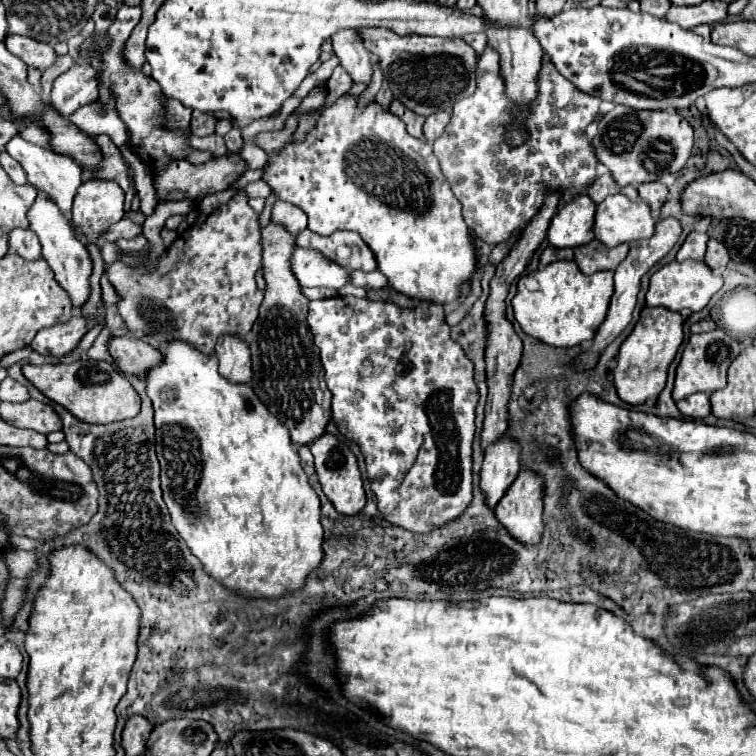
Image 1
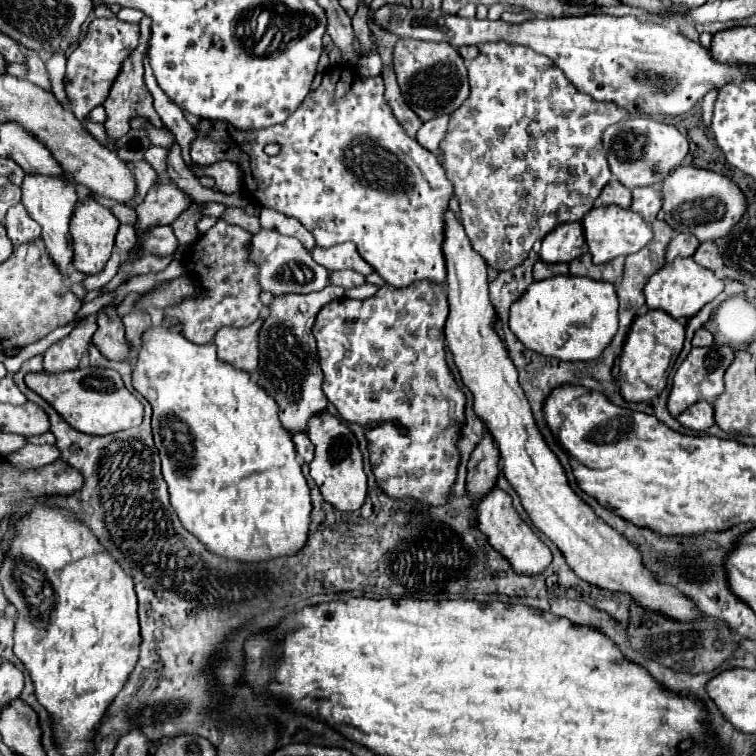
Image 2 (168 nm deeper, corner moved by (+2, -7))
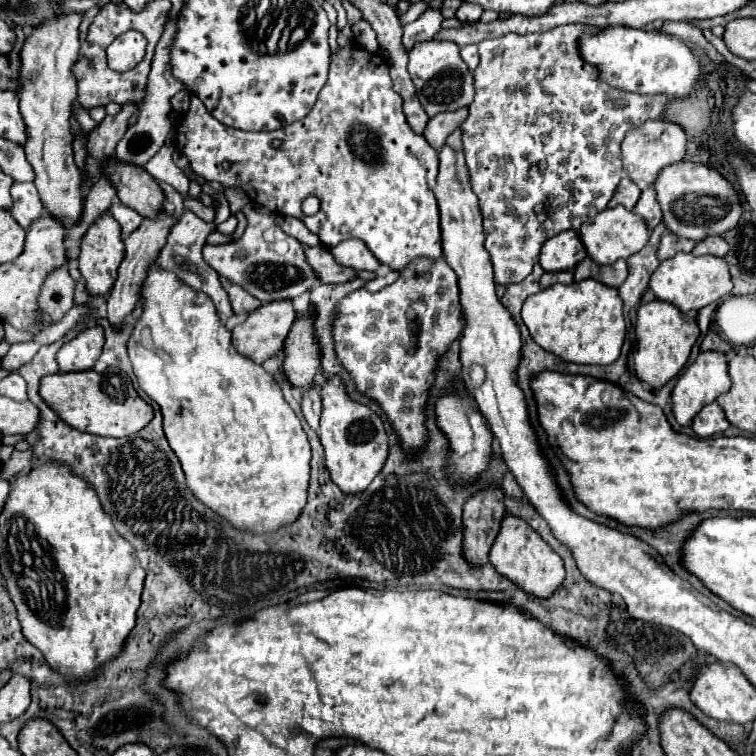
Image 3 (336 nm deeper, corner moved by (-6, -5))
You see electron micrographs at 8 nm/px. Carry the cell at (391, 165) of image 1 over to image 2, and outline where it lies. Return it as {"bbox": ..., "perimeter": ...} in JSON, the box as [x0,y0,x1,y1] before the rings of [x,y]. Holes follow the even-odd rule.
{"bbox":[191,66,453,288],"perimeter":[[[335,66],[323,76],[321,86],[307,94],[285,124],[241,132],[227,122],[201,120],[195,132],[197,136],[191,142],[191,158],[195,164],[211,166],[219,160],[239,164],[243,172],[241,192],[263,208],[273,208],[285,216],[297,218],[315,236],[317,246],[331,248],[351,240],[361,258],[395,288],[405,288],[417,280],[445,282],[445,258],[441,252],[445,228],[443,214],[453,194],[453,184],[447,180],[435,154],[405,134],[383,98],[381,76],[363,78],[351,66]],[[269,142],[281,144],[277,156],[267,156],[263,152]]]}

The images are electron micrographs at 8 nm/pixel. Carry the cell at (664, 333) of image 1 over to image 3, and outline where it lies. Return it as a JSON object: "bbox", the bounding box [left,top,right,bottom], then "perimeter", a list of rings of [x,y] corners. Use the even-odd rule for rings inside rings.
{"bbox":[633,300,699,388],"perimeter":[[[653,300],[653,302],[641,304],[637,308],[635,334],[637,334],[637,352],[633,356],[635,374],[647,386],[661,388],[671,378],[675,378],[681,372],[681,368],[687,364],[691,348],[699,338],[699,326],[693,318],[681,314],[681,310],[677,310],[677,306],[673,306],[669,302]]]}

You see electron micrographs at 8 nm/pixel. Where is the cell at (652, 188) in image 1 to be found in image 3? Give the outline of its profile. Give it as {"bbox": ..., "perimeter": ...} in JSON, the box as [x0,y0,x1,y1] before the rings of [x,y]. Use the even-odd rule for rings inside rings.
{"bbox":[633,186,663,228],"perimeter":[[[653,186],[641,190],[639,202],[635,204],[633,212],[637,212],[639,216],[643,216],[649,228],[655,228],[655,226],[661,222],[663,212],[661,212],[661,206],[659,206],[659,202],[657,202],[657,198],[655,198],[655,188],[653,188]]]}

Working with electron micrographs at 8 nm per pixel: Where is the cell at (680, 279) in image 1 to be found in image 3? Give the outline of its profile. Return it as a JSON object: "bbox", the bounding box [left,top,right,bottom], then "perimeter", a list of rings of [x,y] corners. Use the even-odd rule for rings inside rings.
{"bbox":[649,252,733,312],"perimeter":[[[681,252],[659,264],[659,268],[651,274],[649,288],[653,290],[657,300],[669,302],[669,304],[677,306],[681,312],[689,312],[689,310],[701,310],[703,306],[707,306],[719,298],[725,298],[733,286],[731,286],[727,262],[723,258],[693,256],[689,252]]]}

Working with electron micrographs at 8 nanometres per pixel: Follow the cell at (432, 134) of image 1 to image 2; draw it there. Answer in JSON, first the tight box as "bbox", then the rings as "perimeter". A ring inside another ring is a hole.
{"bbox":[417,116,449,152],"perimeter":[[[437,116],[429,122],[425,122],[417,132],[417,142],[423,148],[427,148],[429,152],[437,152],[439,142],[443,140],[443,136],[447,132],[447,122],[449,122],[449,116]]]}

